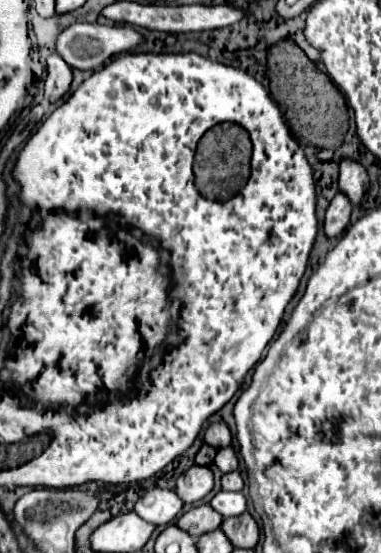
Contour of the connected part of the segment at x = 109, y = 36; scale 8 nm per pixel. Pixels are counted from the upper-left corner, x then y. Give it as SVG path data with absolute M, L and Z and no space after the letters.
M71 24L67 26L59 36L55 44L55 52L71 66L79 70L95 70L99 68L107 58L127 52L133 46L143 42L143 36L135 32L129 26L101 26L101 24Z

